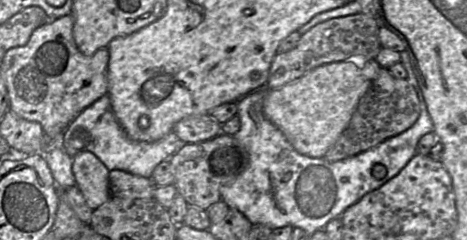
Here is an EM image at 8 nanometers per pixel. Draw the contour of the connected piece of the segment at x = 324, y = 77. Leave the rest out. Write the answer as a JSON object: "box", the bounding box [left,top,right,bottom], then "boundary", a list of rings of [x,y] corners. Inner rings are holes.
{"box":[263,59,380,158],"boundary":[[[375,59],[347,60],[319,66],[293,82],[267,90],[263,114],[284,134],[298,153],[312,158],[324,157],[347,128],[360,100],[372,86],[380,68]]]}

